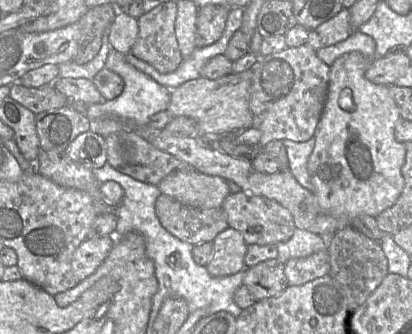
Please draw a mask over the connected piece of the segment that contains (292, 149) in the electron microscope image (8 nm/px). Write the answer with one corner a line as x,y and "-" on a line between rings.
314,136
308,141
296,142
289,139
281,140
286,148
289,168
288,171
294,178
311,193
314,193
315,187
310,180
308,172
308,159
311,155
314,146

